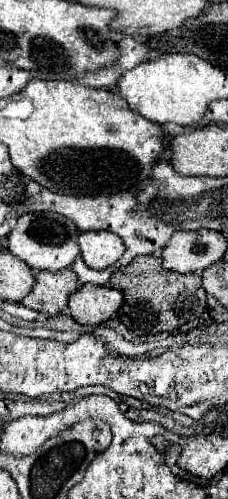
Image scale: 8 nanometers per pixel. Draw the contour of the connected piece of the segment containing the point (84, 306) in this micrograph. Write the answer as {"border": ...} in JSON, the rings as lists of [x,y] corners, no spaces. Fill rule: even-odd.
{"border":[[[82,285],[68,299],[72,317],[80,325],[98,325],[108,321],[122,305],[122,293],[100,285]]]}

